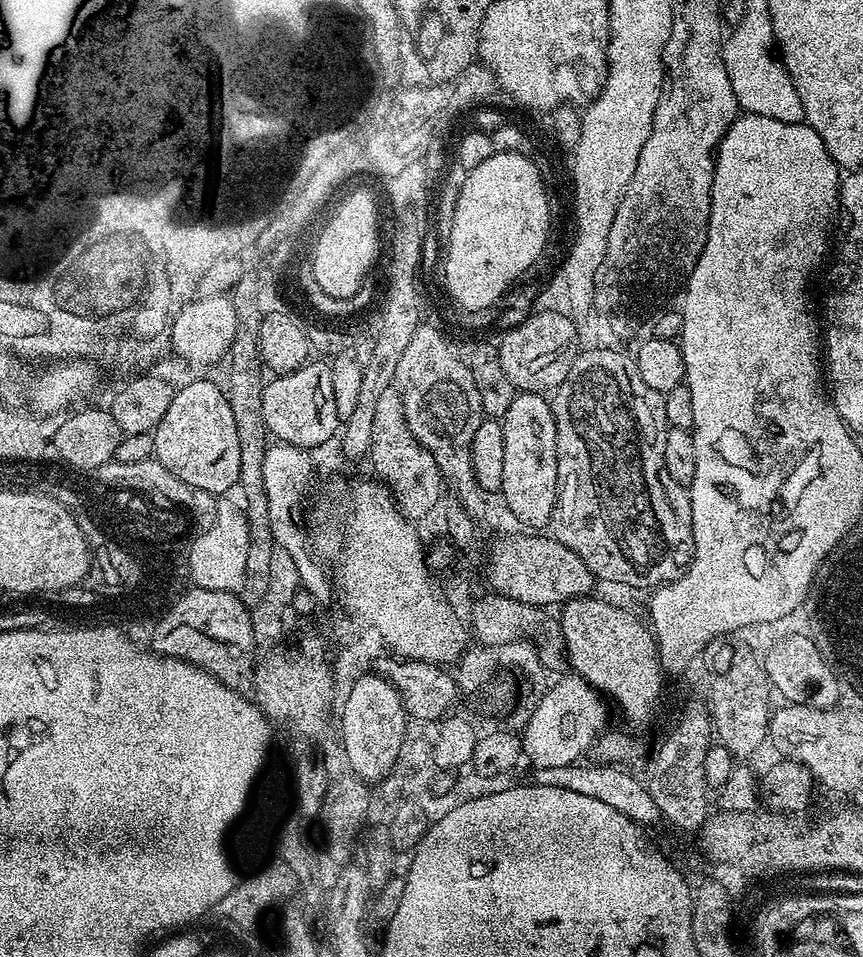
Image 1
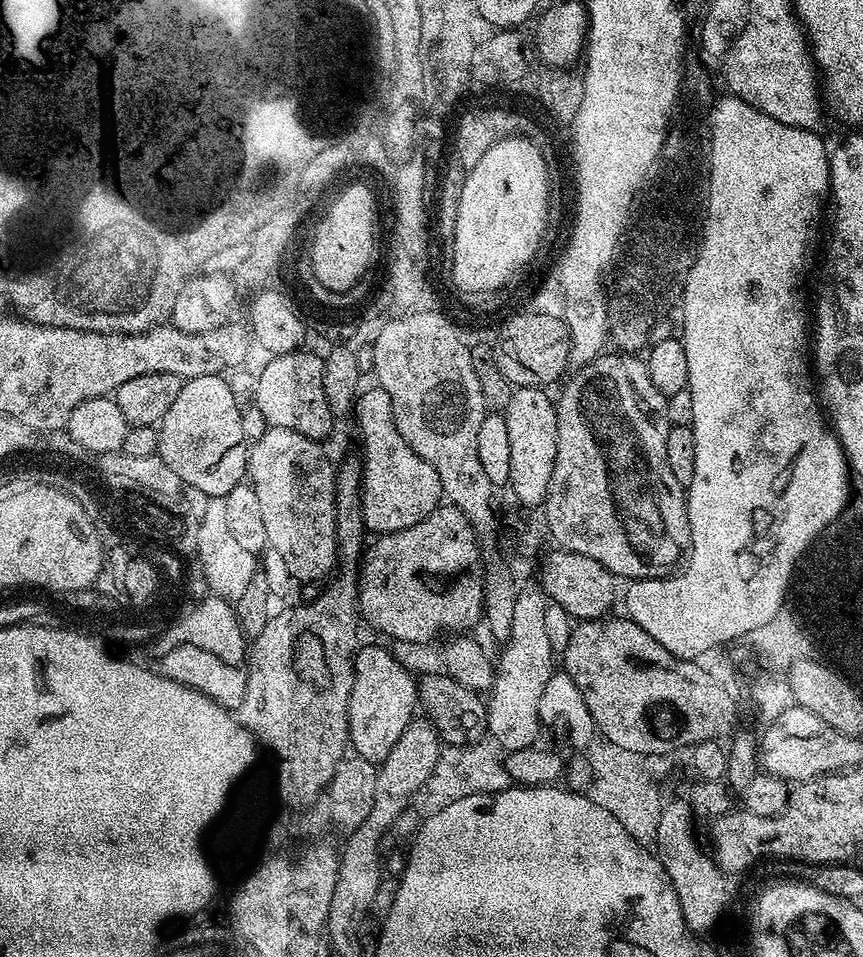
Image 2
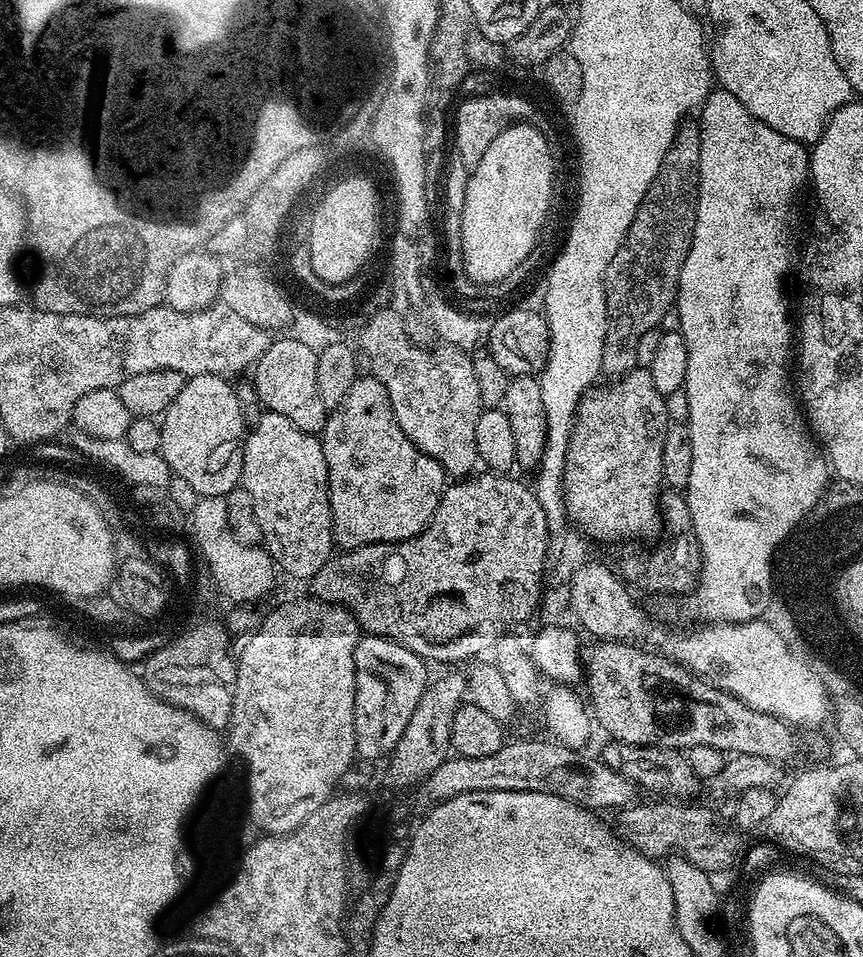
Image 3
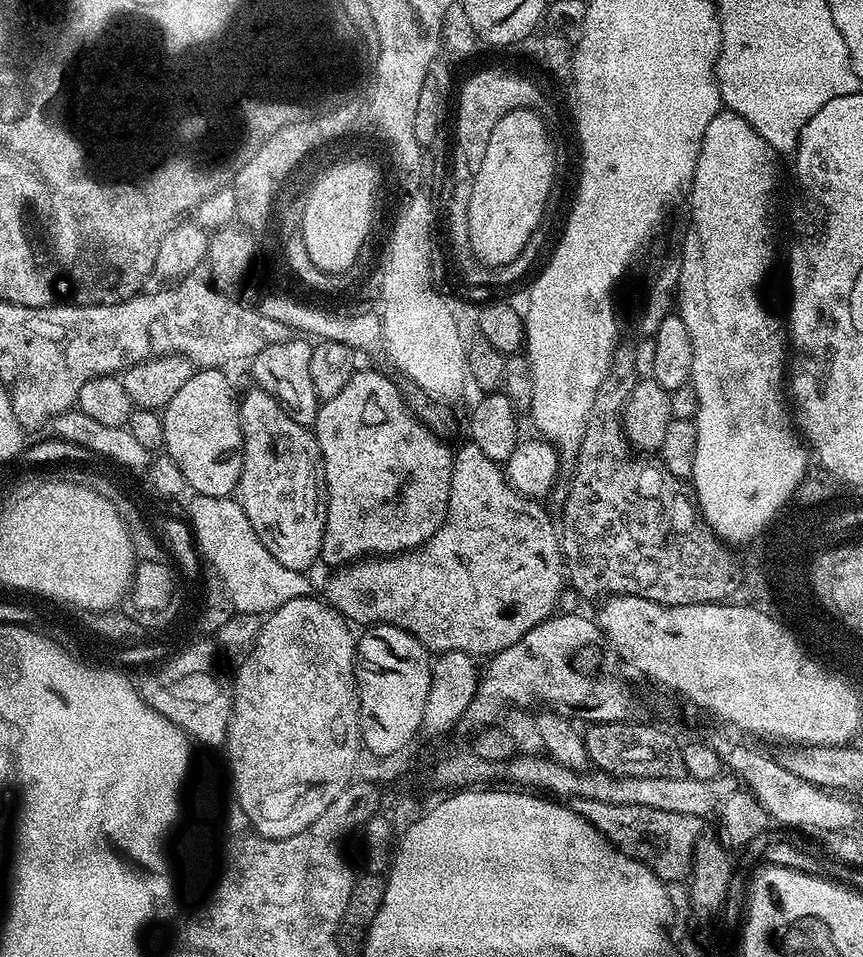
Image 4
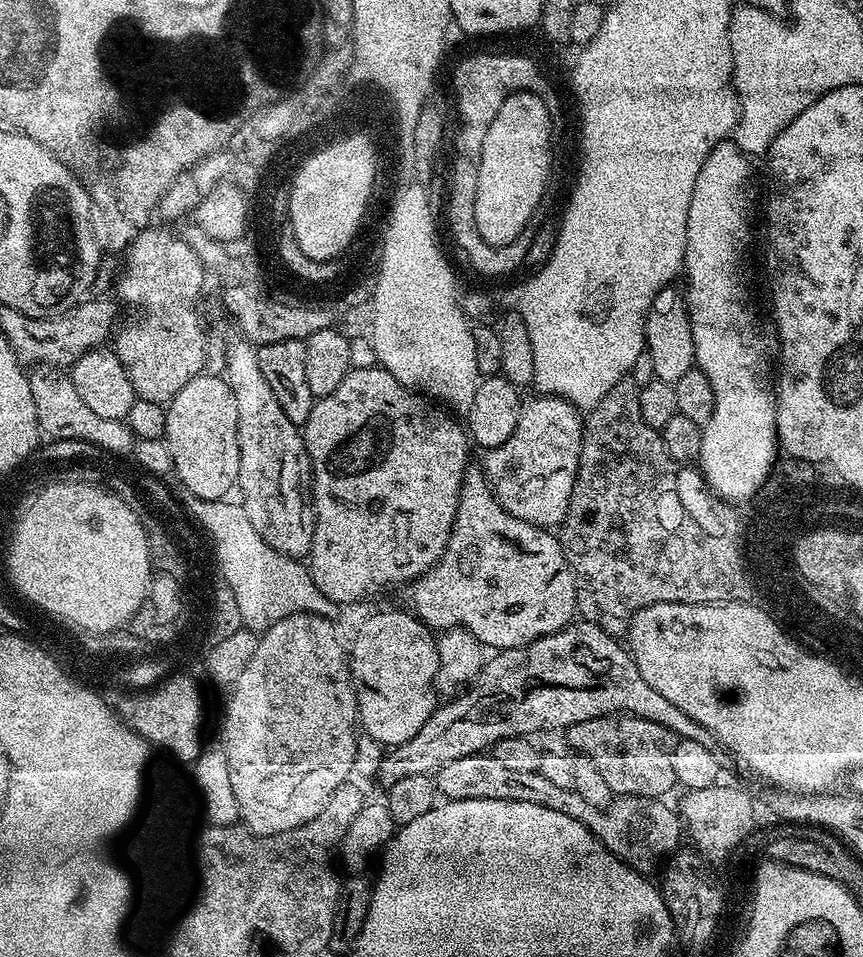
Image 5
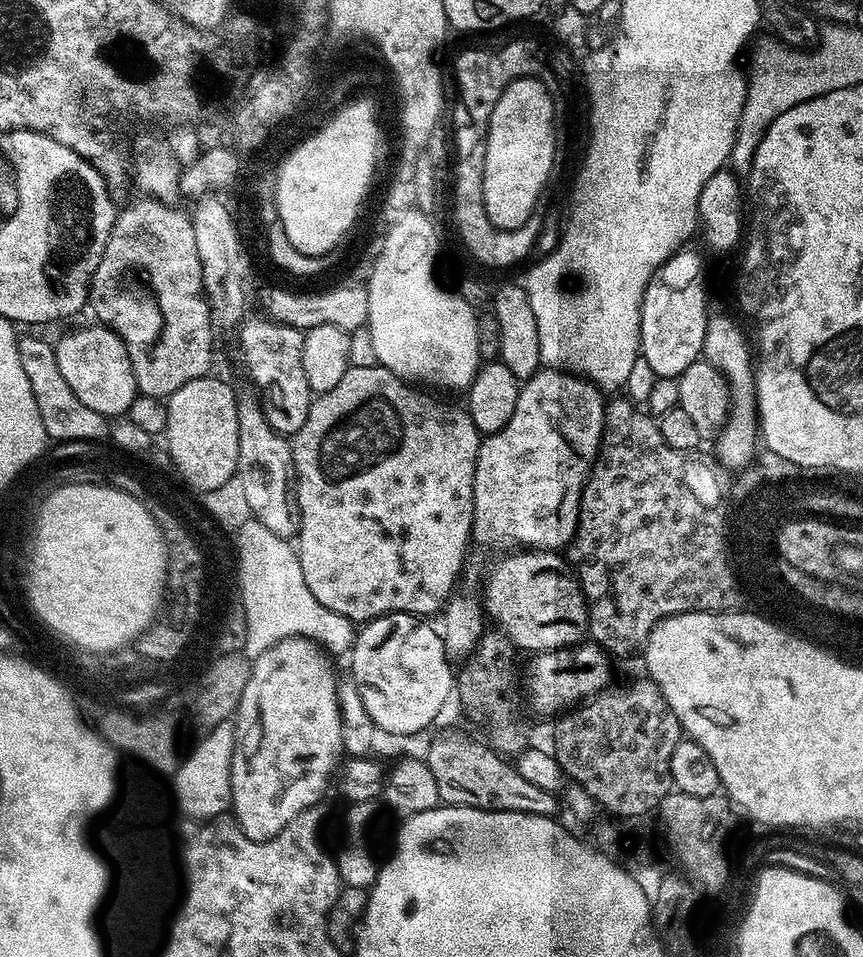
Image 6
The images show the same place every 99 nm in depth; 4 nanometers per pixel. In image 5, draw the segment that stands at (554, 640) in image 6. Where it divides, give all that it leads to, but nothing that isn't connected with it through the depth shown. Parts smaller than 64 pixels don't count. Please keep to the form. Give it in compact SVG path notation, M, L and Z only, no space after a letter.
M476 466L469 467L464 474L448 547L429 572L423 572L407 585L406 592L407 607L416 619L433 630L464 628L488 650L521 648L546 634L562 630L573 623L577 615L576 579L564 557L559 535L506 511L492 493L487 475Z

